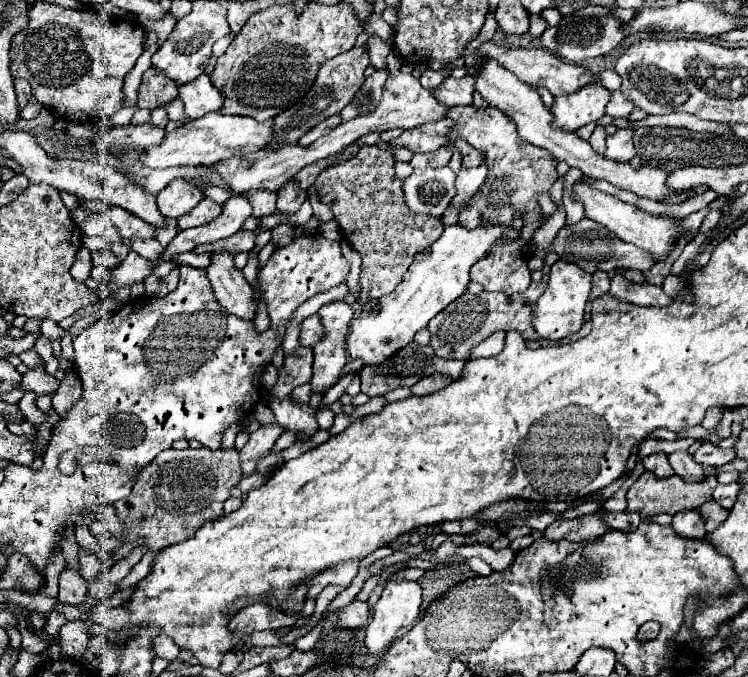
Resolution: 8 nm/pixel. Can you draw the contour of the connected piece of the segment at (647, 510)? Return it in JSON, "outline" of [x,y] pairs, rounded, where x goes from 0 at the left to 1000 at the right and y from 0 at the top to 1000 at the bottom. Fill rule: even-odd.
{"outline":[[[861,699],[853,705],[853,710],[842,719],[842,725],[837,728],[840,737],[840,755],[850,755],[858,764],[874,764],[882,758],[893,758],[901,761],[906,755],[917,755],[917,752],[933,752],[939,743],[952,737],[952,722],[947,713],[920,713],[906,702],[898,702],[893,708],[880,708],[872,699]]]}

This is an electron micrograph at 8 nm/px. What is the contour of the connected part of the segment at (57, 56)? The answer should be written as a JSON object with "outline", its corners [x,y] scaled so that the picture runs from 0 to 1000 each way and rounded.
{"outline":[[[51,1],[40,13],[37,49],[16,61],[16,111],[35,117],[43,140],[80,176],[126,182],[160,164],[166,114],[190,81],[193,55],[190,40],[166,28]]]}

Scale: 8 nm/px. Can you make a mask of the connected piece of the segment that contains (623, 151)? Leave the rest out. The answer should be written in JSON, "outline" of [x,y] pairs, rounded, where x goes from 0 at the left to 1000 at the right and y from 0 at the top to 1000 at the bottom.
{"outline":[[[842,188],[826,191],[821,199],[813,199],[810,202],[810,226],[807,229],[821,235],[821,238],[840,241],[850,229],[850,220],[848,220],[848,211],[845,211],[845,199],[848,199],[848,191],[842,191]]]}

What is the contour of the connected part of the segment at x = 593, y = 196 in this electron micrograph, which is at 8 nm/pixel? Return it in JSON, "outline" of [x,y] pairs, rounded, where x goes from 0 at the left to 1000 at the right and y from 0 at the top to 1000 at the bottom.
{"outline":[[[767,270],[767,288],[765,288],[770,297],[778,297],[781,306],[783,306],[783,321],[813,335],[826,353],[837,356],[837,359],[848,359],[850,365],[866,371],[874,383],[874,388],[885,388],[893,383],[896,377],[896,365],[906,359],[906,353],[912,347],[920,347],[922,353],[928,353],[933,347],[933,335],[939,329],[939,323],[944,321],[944,315],[949,312],[947,306],[941,306],[939,312],[933,315],[925,315],[920,321],[914,321],[909,329],[898,326],[898,323],[885,323],[885,321],[874,321],[874,318],[866,318],[864,312],[853,309],[850,303],[840,303],[818,288],[810,288],[799,279],[794,279],[791,273],[783,273],[783,270]]]}

